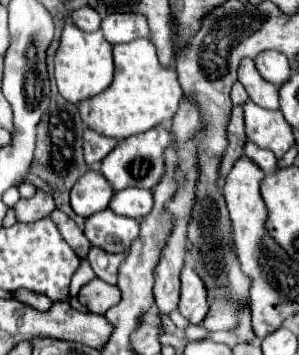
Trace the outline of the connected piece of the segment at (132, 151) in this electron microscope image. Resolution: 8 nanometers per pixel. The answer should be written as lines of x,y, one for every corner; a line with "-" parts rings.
154,127
146,133
132,135
128,139
122,139
116,149
102,159
102,175
108,179
108,183
114,187
114,191
122,191
126,187
144,187
152,189
164,175
164,149
170,145
172,135
166,127

